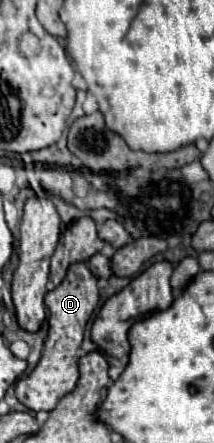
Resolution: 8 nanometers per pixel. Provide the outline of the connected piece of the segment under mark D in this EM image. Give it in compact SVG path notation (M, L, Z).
M86 263L70 265L66 279L46 295L46 307L50 311L48 337L44 343L42 359L36 369L16 383L16 397L30 411L52 411L58 401L70 393L78 383L78 349L82 345L84 327L100 301L100 289L96 277L90 273Z

